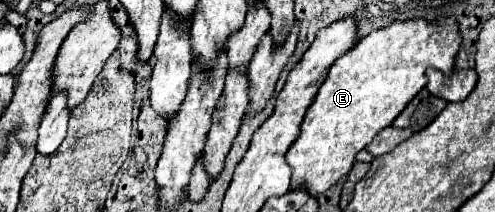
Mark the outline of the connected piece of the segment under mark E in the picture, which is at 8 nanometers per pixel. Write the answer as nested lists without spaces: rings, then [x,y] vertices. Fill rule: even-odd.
[[[452,16],[438,22],[396,20],[382,30],[370,32],[340,56],[306,110],[298,140],[286,154],[292,168],[290,190],[304,186],[312,196],[320,196],[346,176],[356,162],[356,154],[366,148],[380,130],[390,126],[426,86],[428,68],[438,68],[446,76],[454,72],[460,44],[458,22]]]

